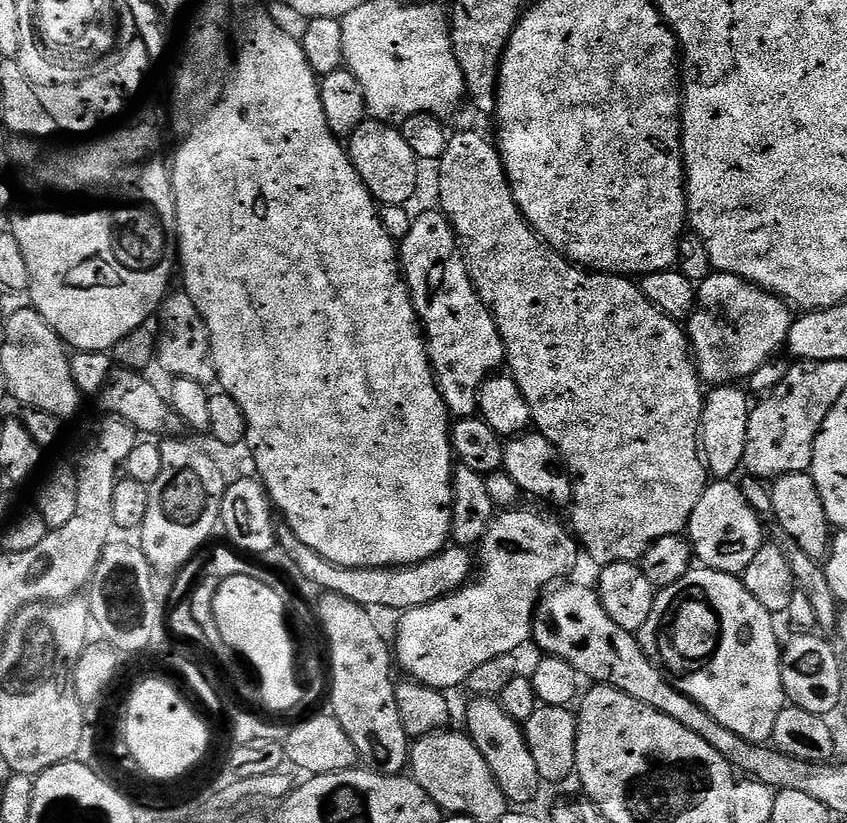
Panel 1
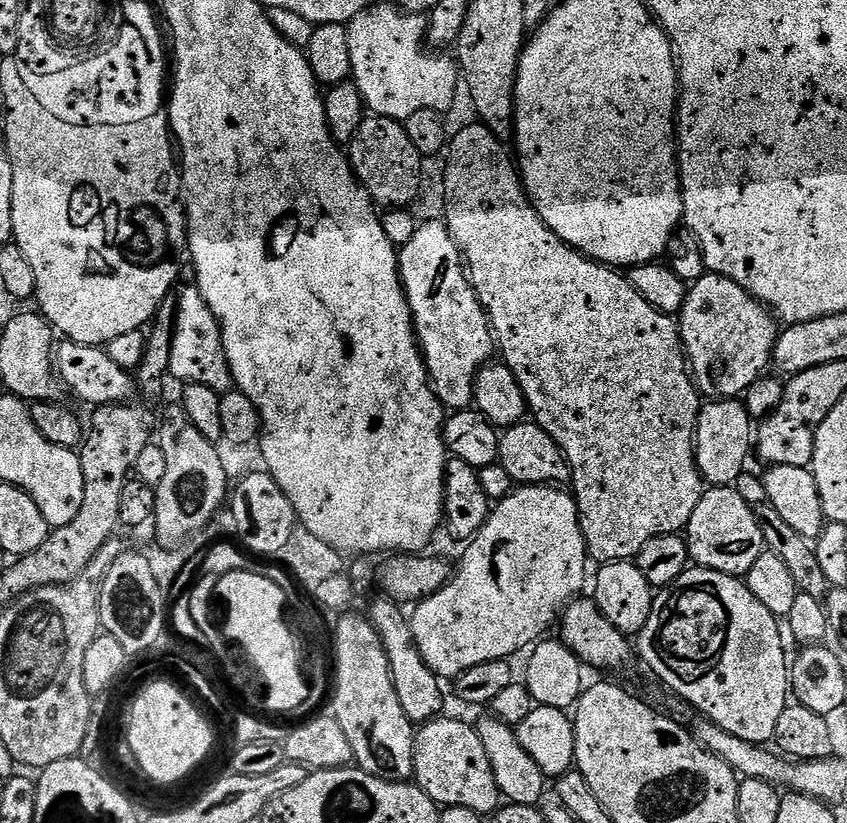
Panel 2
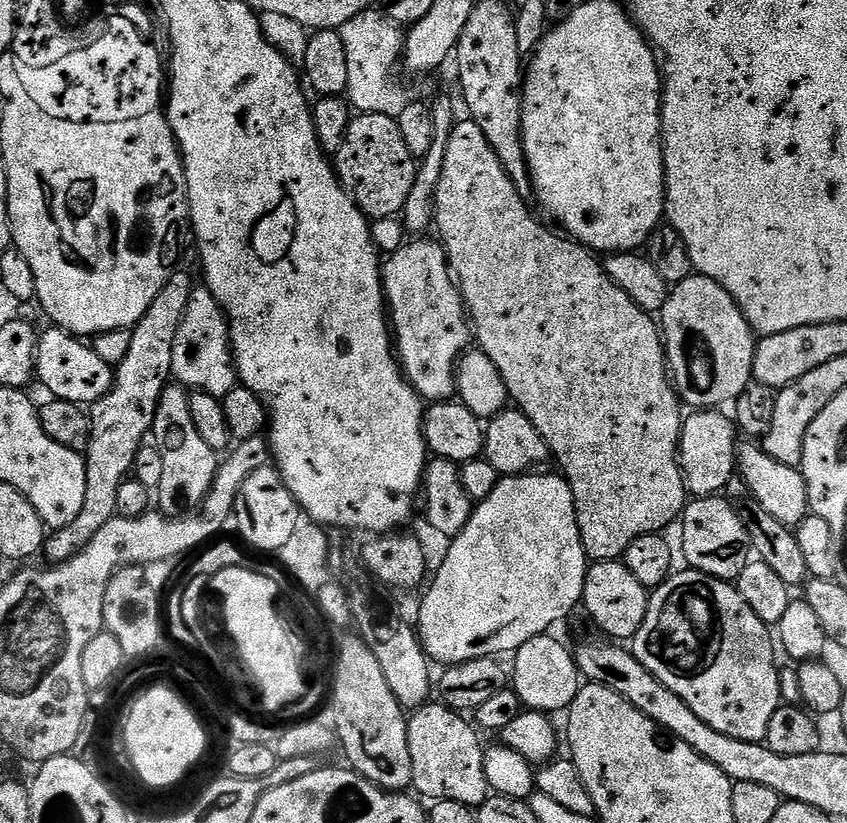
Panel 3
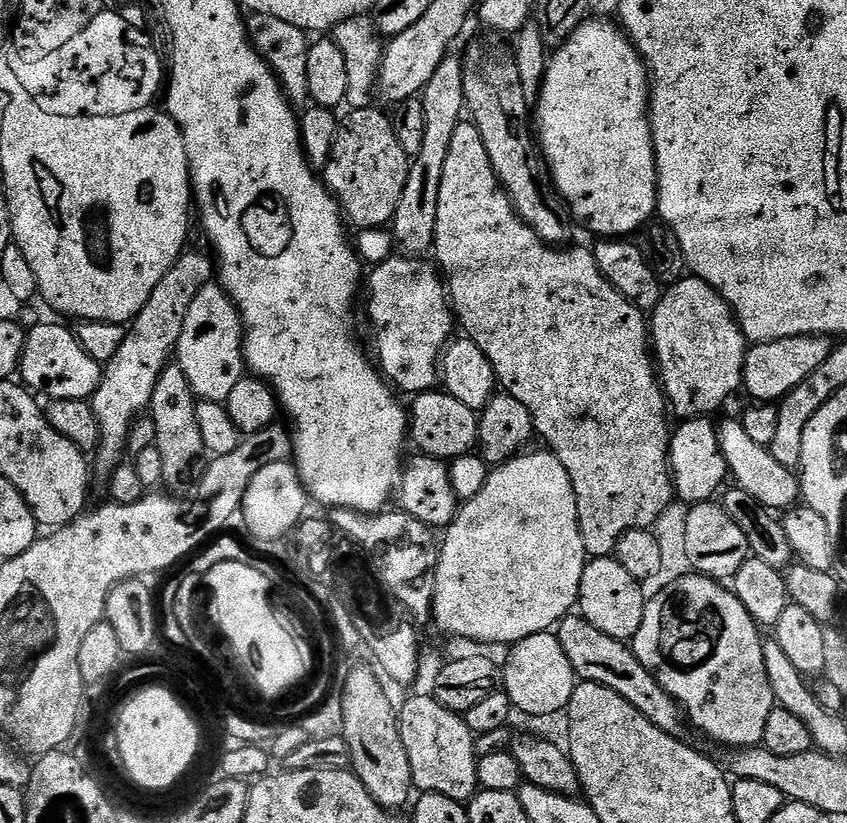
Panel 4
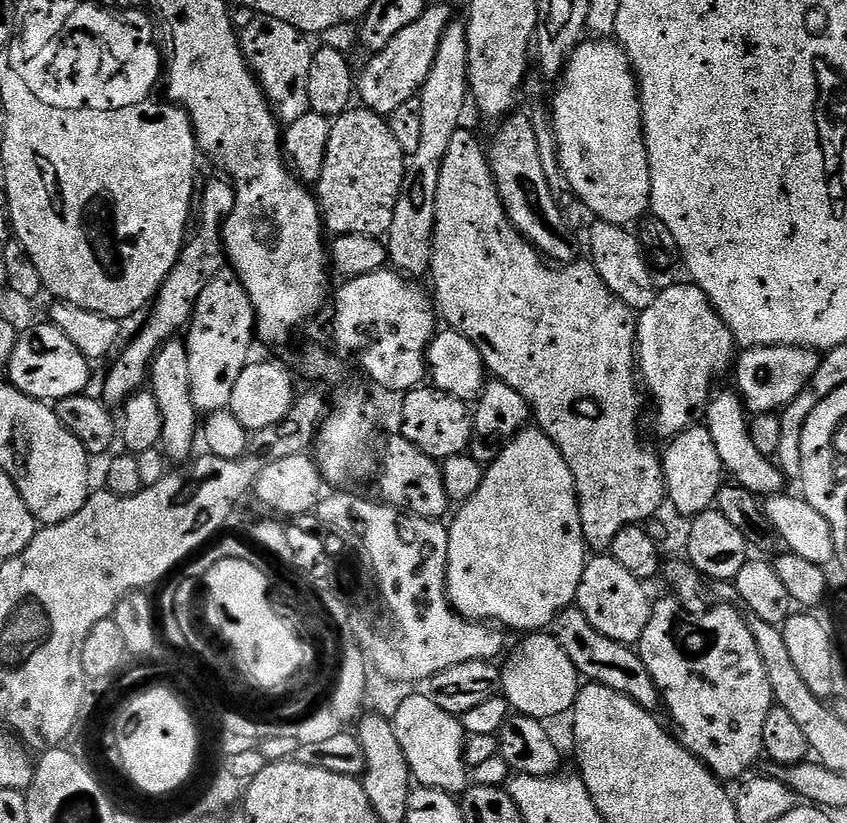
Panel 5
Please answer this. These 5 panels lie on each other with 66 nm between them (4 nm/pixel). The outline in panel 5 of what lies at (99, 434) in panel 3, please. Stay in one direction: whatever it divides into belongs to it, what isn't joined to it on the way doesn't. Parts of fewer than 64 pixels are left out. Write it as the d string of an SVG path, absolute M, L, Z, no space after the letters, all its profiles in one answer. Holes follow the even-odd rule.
M216 174L213 180L208 180L205 184L203 181L202 191L198 196L200 225L197 228L195 225L194 231L187 237L184 248L178 254L178 262L174 262L174 270L170 270L166 282L162 282L155 300L150 305L150 311L147 313L148 321L125 348L124 353L122 350L115 357L117 360L111 361L112 369L109 370L108 377L104 380L104 392L102 391L103 399L109 405L123 405L132 395L145 387L150 376L152 359L156 357L158 349L187 329L189 320L194 314L195 303L198 302L202 290L206 289L208 282L213 281L215 275L226 268L224 221L230 218L235 201L236 191L227 176Z

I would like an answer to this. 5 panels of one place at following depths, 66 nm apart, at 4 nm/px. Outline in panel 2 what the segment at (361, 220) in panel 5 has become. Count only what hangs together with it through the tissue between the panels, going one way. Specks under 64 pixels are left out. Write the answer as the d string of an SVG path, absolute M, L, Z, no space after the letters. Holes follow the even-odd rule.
M369 115L358 126L354 138L347 145L348 163L361 188L372 197L373 205L384 210L407 209L420 192L420 164L422 157L406 138L403 123L385 116Z

